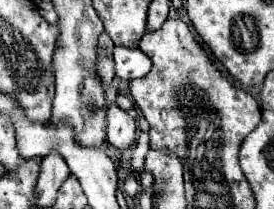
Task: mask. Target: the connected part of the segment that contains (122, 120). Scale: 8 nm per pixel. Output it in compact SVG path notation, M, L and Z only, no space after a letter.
M116 102L108 108L108 142L116 148L128 148L136 140L136 122Z

